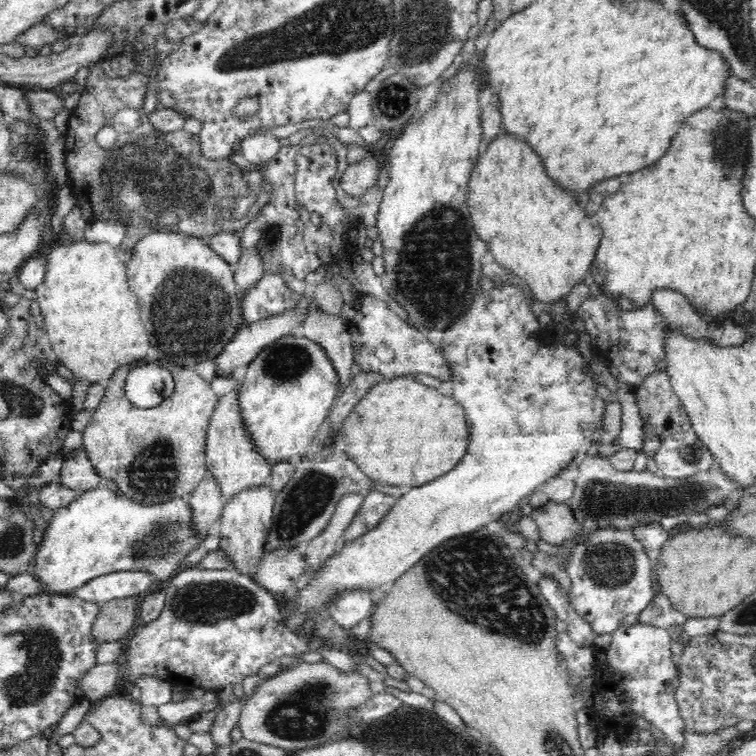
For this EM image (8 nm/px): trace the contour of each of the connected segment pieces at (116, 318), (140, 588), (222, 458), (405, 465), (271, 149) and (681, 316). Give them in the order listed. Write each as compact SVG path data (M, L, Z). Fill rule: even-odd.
M76 242L56 245L46 255L47 269L44 282L35 288L38 304L44 315L44 323L50 335L54 353L60 363L74 374L74 377L87 383L106 383L114 372L126 364L137 364L136 360L146 358L150 348L146 330L140 322L140 304L130 290L127 281L126 258L107 242Z
M114 572L97 576L71 593L86 601L101 605L114 599L141 597L149 591L152 576L147 572Z
M239 385L232 392L228 392L226 396L222 396L216 403L207 431L206 468L210 474L216 477L216 481L221 485L222 493L227 499L236 496L246 488L268 483L276 496L288 484L295 468L288 459L278 461L272 466L266 459L266 455L258 451L254 437L252 437L253 434L246 425L242 407L240 407L238 387Z
M400 376L376 384L362 398L348 416L342 436L345 453L359 469L377 485L407 486L417 488L430 480L446 474L454 464L458 464L466 454L469 445L469 431L464 417L464 409L458 401L436 391L418 381L413 376Z
M258 134L241 139L237 147L251 168L259 168L272 160L280 150L278 139L274 134Z
M660 287L653 290L651 303L669 327L680 329L690 337L709 337L712 323L693 308L684 293Z

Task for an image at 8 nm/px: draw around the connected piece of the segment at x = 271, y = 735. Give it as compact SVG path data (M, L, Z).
M298 662L258 683L255 693L246 700L241 710L237 726L243 738L252 742L277 746L285 751L316 748L351 734L350 726L347 726L347 710L369 699L373 694L369 688L370 682L368 677L359 672L341 671L328 662Z

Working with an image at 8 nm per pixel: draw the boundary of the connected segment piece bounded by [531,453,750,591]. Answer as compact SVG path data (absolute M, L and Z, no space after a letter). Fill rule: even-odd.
M597 453L588 454L579 461L579 477L575 480L573 498L569 503L575 524L579 524L577 535L562 541L558 545L556 554L550 555L544 550L532 553L531 566L540 572L541 578L555 580L564 590L570 590L572 579L568 575L568 560L570 552L582 544L590 534L606 528L633 531L640 524L660 522L664 516L690 516L692 514L706 514L710 508L723 505L727 498L740 497L749 489L740 481L732 479L728 473L722 471L718 464L714 464L707 471L694 473L689 477L673 479L648 470L629 471L615 469L607 457Z

